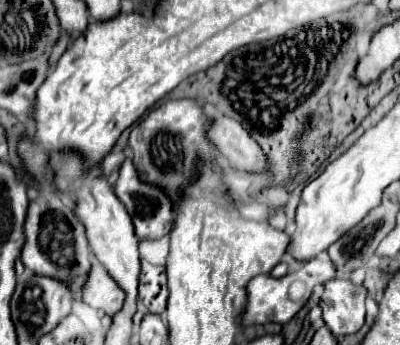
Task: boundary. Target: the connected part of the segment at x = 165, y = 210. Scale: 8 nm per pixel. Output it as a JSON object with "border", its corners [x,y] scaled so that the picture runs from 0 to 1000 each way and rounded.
{"border":[[[315,461],[300,484],[300,513],[295,513],[295,530],[290,530],[290,571],[305,583],[305,594],[315,600],[315,612],[325,617],[330,629],[330,646],[340,658],[340,681],[350,693],[400,693],[405,681],[415,681],[425,664],[430,664],[430,641],[435,641],[435,577],[415,559],[410,542],[400,536],[375,536],[375,530],[360,530],[350,525],[335,478],[325,461]]]}

